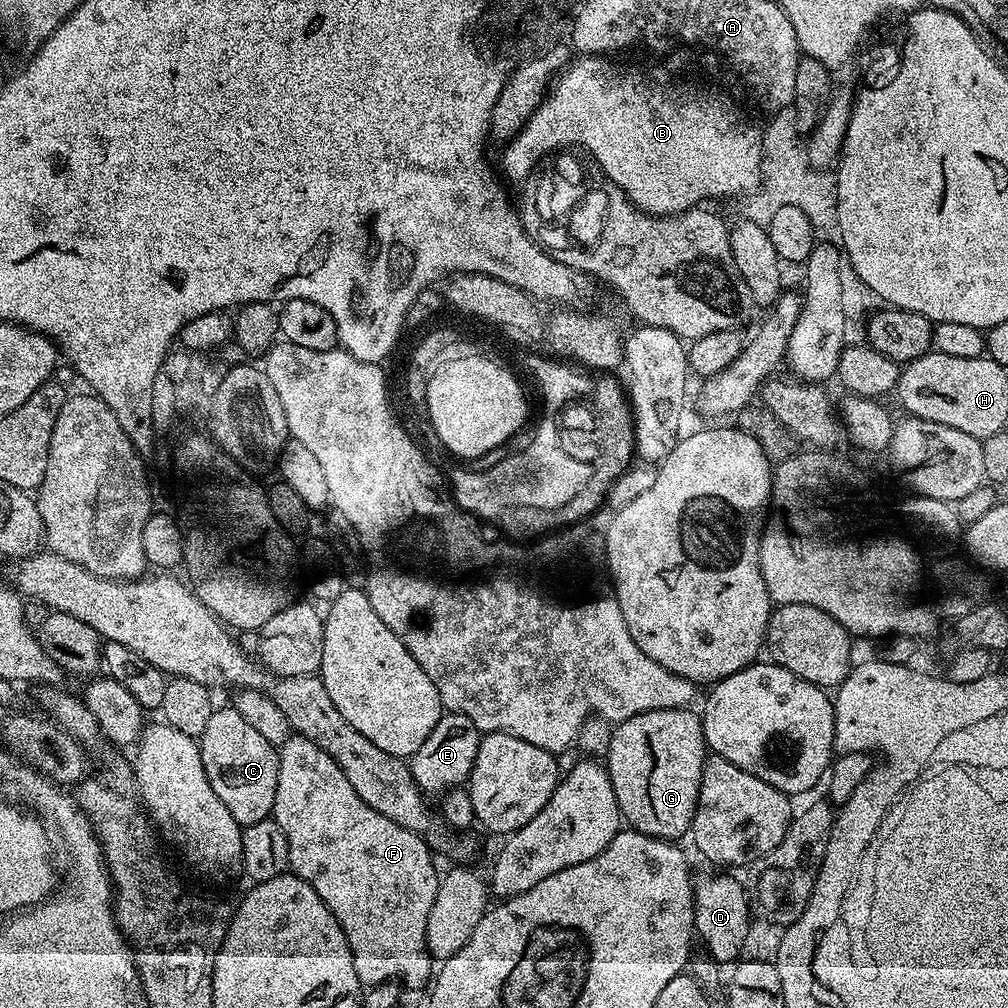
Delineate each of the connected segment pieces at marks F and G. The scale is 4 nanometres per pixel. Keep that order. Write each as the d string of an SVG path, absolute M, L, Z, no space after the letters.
M295 734L289 736L285 744L279 745L278 755L280 758L278 786L274 790L271 819L276 820L278 826L282 826L282 834L286 834L288 867L315 890L318 898L322 898L322 902L330 910L330 914L334 914L338 926L342 926L342 930L346 934L346 942L350 946L354 958L354 970L358 974L361 985L371 986L399 978L405 985L408 983L412 988L420 988L424 983L425 987L434 976L434 961L428 955L428 943L426 942L426 918L430 918L430 906L434 906L434 894L438 894L441 877L441 873L436 872L435 862L432 861L434 852L428 841L424 837L398 826L398 822L386 818L386 814L378 814L378 810L366 806L366 802L362 802L362 798L358 798L354 786L350 786L346 774L342 774L338 762L334 762L334 758L330 758L330 754L326 754L326 750L322 750L317 744L310 742L310 738Z
M691 707L687 708L671 708L670 710L650 710L638 714L629 720L621 720L612 729L612 737L610 738L610 746L608 750L608 757L606 760L606 767L608 769L608 777L614 786L614 798L620 807L620 814L623 823L627 825L631 831L641 832L647 836L654 838L662 838L663 840L671 840L673 842L679 841L680 835L687 833L692 827L692 819L694 818L694 810L698 802L698 790L702 782L702 770L704 769L704 761L706 759L706 745L704 742L704 725L701 717L692 713Z

